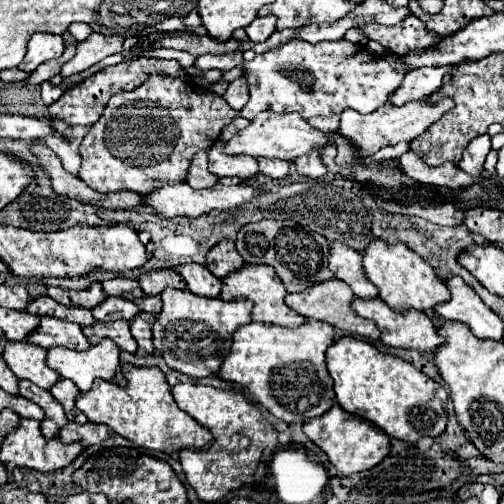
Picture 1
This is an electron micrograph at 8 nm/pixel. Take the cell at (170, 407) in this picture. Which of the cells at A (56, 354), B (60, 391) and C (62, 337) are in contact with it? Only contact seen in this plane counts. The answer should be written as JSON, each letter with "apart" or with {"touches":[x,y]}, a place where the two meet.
{"A":{"touches":[108,379]},"B":{"touches":[79,409]},"C":"apart"}

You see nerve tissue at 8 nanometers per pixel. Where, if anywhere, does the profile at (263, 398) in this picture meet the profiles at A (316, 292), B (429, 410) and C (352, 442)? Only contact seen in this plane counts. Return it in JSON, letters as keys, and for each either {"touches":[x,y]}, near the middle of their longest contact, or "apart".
{"A":{"touches":[322,321]},"B":{"touches":[328,370]},"C":{"touches":[320,415]}}

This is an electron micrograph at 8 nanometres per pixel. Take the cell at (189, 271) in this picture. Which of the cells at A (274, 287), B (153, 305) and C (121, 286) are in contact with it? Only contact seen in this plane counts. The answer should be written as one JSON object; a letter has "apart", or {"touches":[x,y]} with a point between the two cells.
{"A":{"touches":[220,288]},"B":"apart","C":"apart"}

